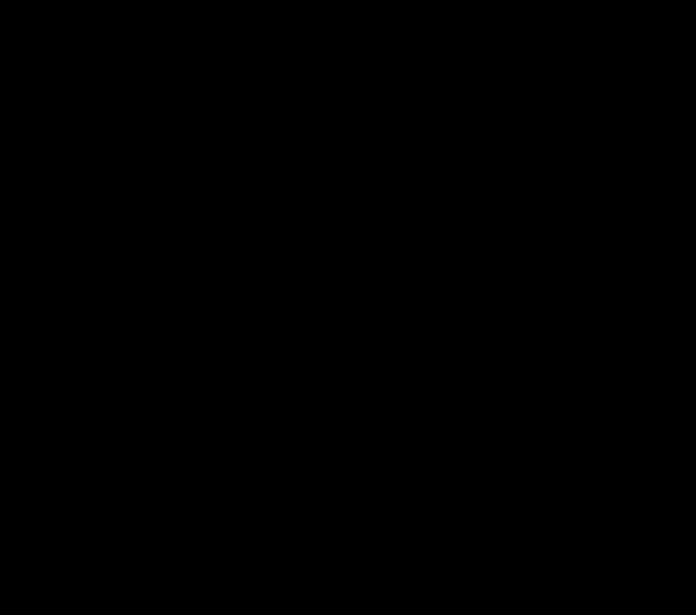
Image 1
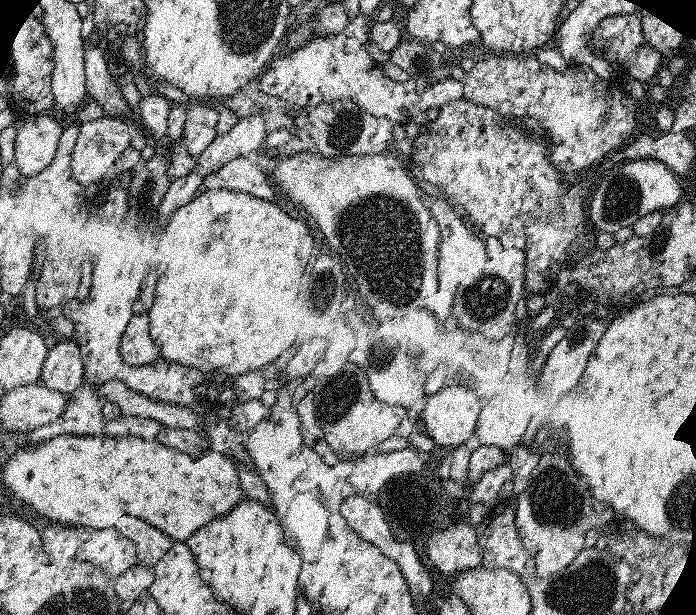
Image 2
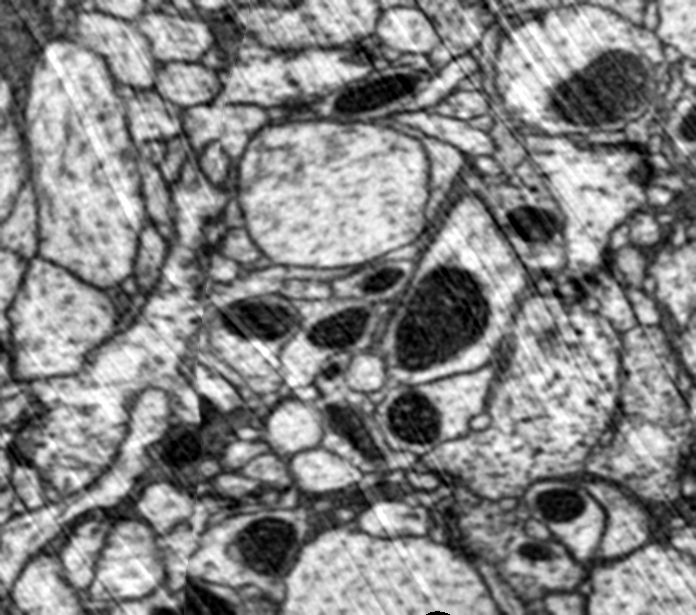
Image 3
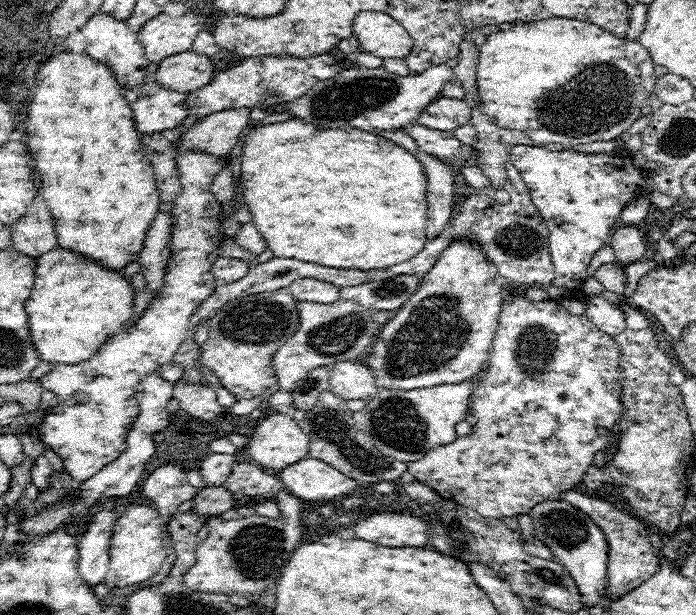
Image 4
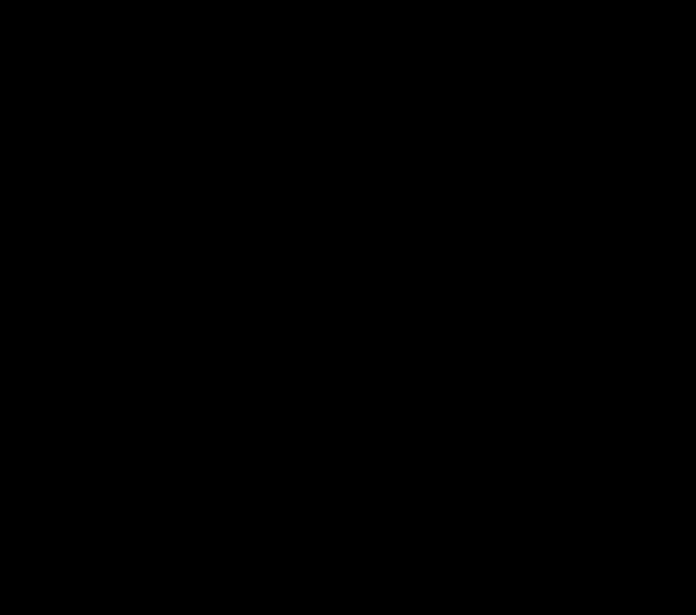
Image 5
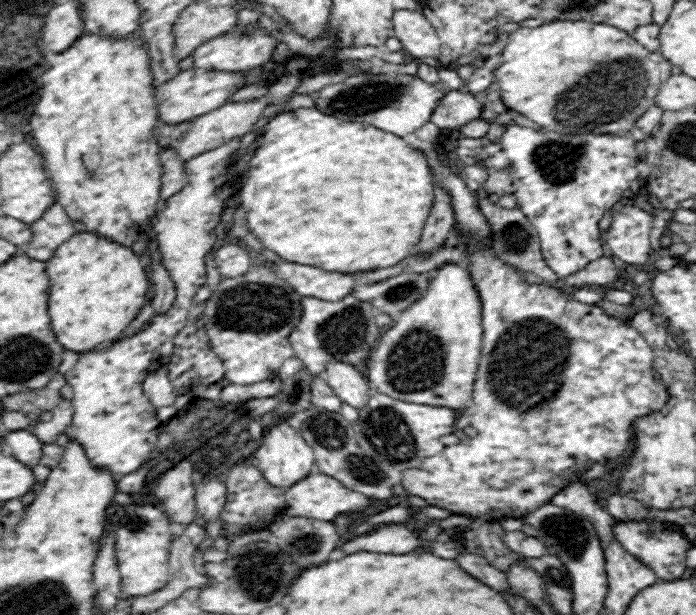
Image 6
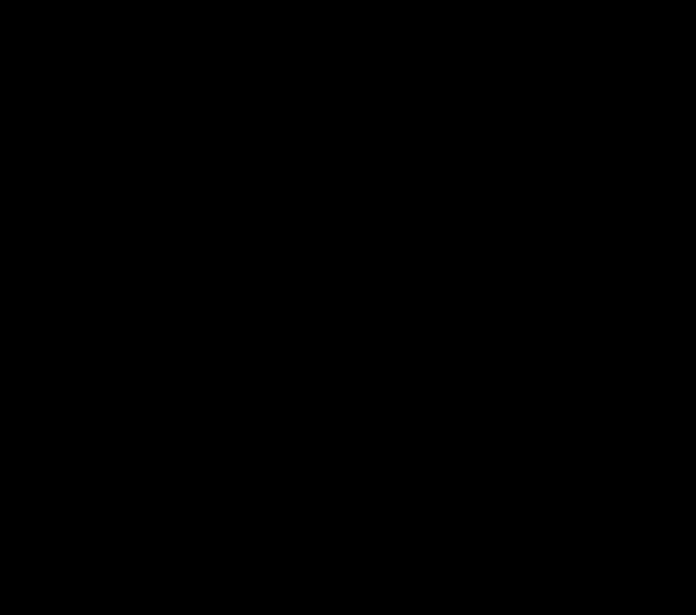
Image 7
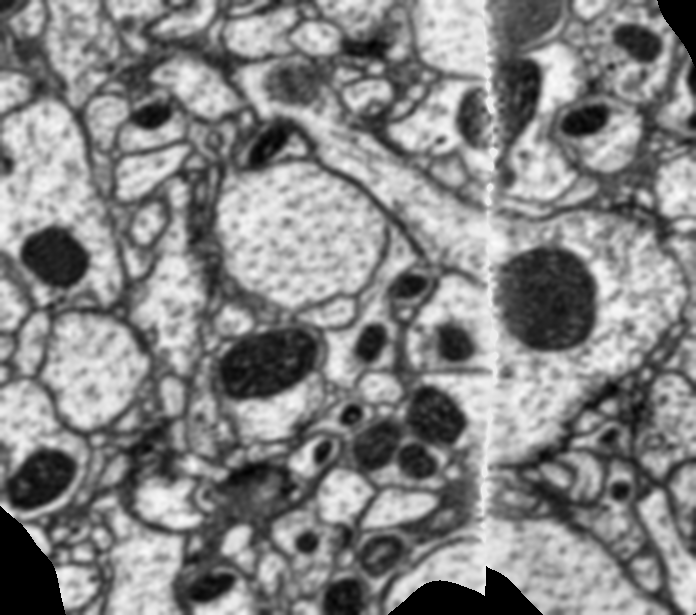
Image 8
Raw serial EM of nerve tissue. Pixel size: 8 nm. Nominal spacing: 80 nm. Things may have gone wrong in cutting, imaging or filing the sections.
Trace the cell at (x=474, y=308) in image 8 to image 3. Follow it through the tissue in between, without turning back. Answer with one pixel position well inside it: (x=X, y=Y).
(x=468, y=285)

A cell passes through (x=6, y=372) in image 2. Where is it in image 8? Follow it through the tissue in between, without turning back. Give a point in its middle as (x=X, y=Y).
(x=105, y=113)

